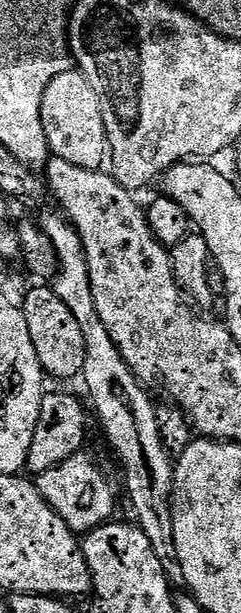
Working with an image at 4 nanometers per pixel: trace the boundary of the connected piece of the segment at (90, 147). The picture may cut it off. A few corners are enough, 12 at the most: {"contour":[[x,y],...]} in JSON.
{"contour":[[78,69],[44,88],[53,157],[85,170],[108,151],[100,104]]}

